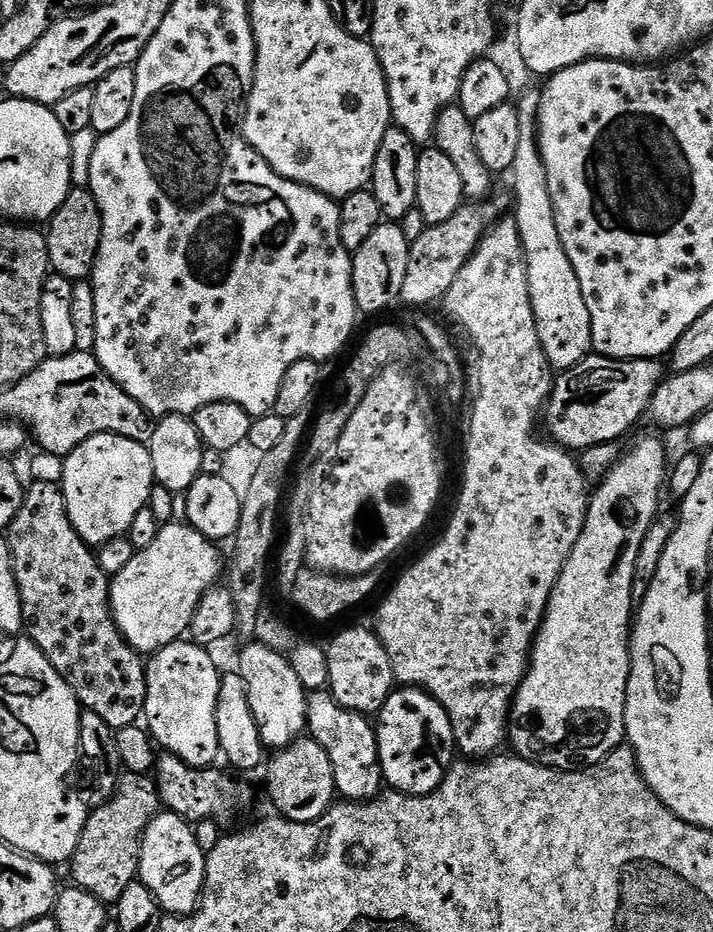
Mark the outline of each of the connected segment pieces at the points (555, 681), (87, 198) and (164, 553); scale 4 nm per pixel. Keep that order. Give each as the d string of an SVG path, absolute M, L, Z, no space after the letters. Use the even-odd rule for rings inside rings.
M644 436L632 449L627 449L626 455L609 470L608 475L595 485L596 493L591 493L588 501L588 517L584 523L582 534L574 546L568 559L568 565L562 570L558 582L554 586L548 599L548 610L544 620L536 632L536 639L532 641L532 650L528 661L528 670L524 674L520 687L512 701L510 709L510 724L513 729L521 728L528 732L528 740L534 747L540 748L545 744L548 748L557 748L556 756L560 760L577 760L577 765L587 766L596 764L602 758L609 756L615 748L625 743L624 711L626 710L626 690L632 669L632 649L630 647L630 629L634 623L634 601L632 587L634 586L634 562L638 562L638 550L653 521L658 518L660 504L660 488L666 484L666 464L664 468L664 444L656 436Z
M73 187L68 193L66 202L62 202L62 206L58 206L51 220L47 221L46 235L48 237L48 263L51 271L73 282L88 280L100 249L102 214L98 210L98 202L92 197L87 187Z
M168 524L159 529L150 542L150 546L139 549L120 568L117 576L110 580L112 597L112 617L118 630L123 634L124 641L134 651L141 654L155 654L166 646L176 643L187 633L190 622L194 618L194 610L198 610L198 602L212 588L217 587L220 576L220 552L215 543L198 534L191 524Z

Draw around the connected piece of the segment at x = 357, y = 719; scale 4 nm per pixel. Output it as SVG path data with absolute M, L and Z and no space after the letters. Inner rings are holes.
M321 690L308 693L307 735L326 750L330 766L334 766L336 791L345 801L372 800L382 792L382 773L378 758L378 742L373 721L363 712L343 708L331 692Z

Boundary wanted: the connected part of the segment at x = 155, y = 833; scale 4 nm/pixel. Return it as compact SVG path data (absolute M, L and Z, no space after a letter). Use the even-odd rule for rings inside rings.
M164 810L148 823L143 834L137 875L167 915L192 915L199 905L207 855L200 848L194 831L193 825L180 815Z

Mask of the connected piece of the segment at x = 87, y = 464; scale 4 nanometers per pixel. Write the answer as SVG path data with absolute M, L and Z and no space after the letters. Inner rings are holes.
M98 434L82 442L82 446L64 457L64 473L59 482L70 522L89 546L108 544L127 534L134 518L149 507L155 484L148 445L118 434Z

